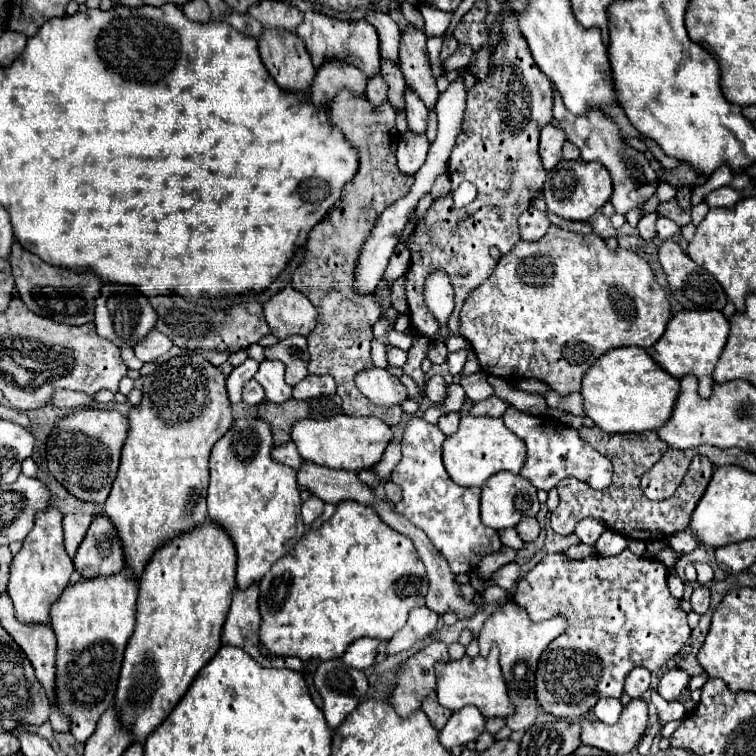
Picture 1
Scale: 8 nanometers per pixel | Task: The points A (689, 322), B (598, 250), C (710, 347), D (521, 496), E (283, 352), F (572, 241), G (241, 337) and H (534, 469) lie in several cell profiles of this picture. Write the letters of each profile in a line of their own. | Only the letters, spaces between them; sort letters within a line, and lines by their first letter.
A C
B F
D
E
G
H

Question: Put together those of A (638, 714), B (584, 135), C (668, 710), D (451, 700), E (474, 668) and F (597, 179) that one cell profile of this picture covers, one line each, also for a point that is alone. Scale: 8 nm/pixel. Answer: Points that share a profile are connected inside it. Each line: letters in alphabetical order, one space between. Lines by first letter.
A
B
C
D E
F

